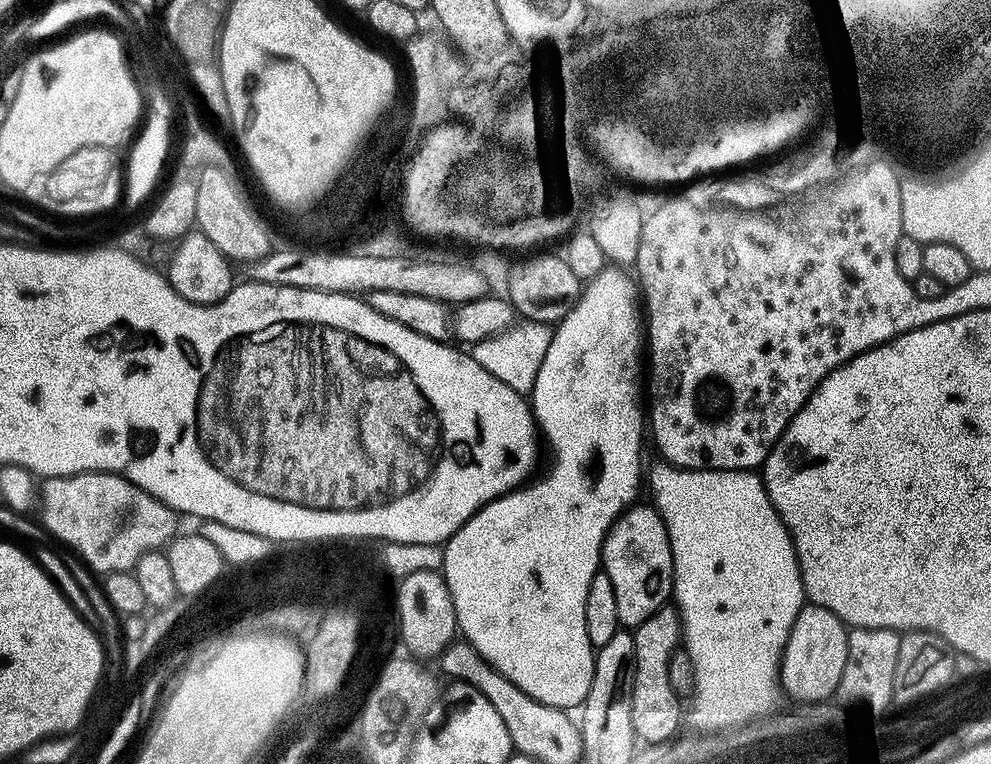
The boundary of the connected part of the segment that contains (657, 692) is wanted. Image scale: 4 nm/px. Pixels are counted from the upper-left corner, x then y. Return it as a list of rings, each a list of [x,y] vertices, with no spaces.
[[[675,607],[659,608],[646,622],[632,632],[634,650],[630,661],[630,710],[634,718],[636,735],[644,744],[666,742],[673,739],[681,725],[681,697],[670,686],[668,663],[682,640],[680,613]]]

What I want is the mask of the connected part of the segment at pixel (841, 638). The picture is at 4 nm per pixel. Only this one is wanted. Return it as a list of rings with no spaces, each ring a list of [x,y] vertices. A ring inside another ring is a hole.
[[[814,603],[804,607],[790,630],[790,638],[780,659],[780,687],[784,694],[792,692],[796,696],[814,700],[836,689],[836,681],[842,682],[848,634],[849,629],[830,610]]]

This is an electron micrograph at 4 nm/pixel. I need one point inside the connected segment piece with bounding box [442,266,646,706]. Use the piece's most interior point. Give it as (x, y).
(518, 570)

